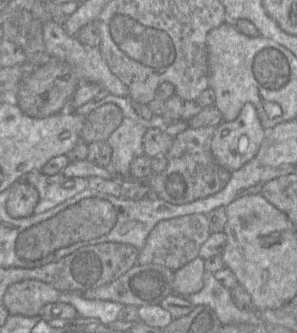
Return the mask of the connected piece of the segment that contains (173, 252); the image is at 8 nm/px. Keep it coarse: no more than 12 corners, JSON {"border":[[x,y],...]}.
{"border":[[202,213],[162,220],[137,264],[176,271],[210,234]]}

